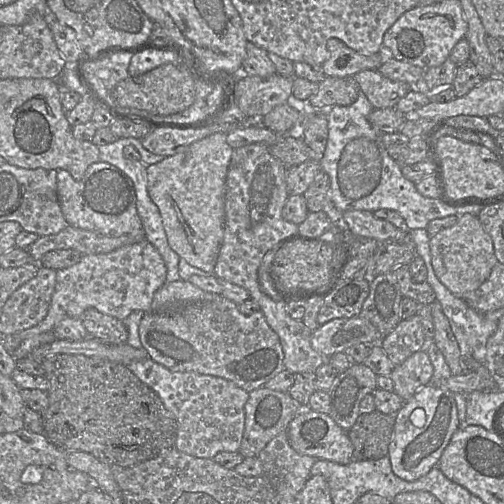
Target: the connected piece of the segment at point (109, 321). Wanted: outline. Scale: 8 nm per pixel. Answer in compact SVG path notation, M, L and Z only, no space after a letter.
M89 308L80 315L80 320L90 337L107 344L123 344L127 341L127 327L116 317Z

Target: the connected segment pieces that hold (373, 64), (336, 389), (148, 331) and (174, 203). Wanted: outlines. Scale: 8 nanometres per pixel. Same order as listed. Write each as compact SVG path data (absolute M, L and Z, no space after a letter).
M331 38L327 41L329 58L321 65L327 77L352 77L363 70L377 70L392 58L392 53L383 45L381 53L362 55L346 46L342 41Z
M352 364L338 374L328 390L331 399L329 416L345 431L349 431L360 415L360 402L377 389L377 375L366 365Z
M222 295L209 301L186 303L169 312L146 312L139 324L139 337L148 357L169 370L224 378L247 392L262 387L285 369L279 337L267 324L263 313L258 310L252 314L243 314L238 304Z
M215 133L208 137L205 137L199 141L194 142L184 151L177 153L170 157L165 157L161 162L147 166L148 183L147 189L148 194L154 204L158 207L163 227L166 233L168 244L170 248L179 255L180 258L184 259L189 265L199 268L208 274L213 274L219 251L223 242L224 237L224 222L225 222L225 184L228 173L229 164L231 161L233 149L229 146L226 141L227 134Z

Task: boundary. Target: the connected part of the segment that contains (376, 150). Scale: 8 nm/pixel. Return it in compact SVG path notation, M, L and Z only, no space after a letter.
M360 90L354 103L349 106L335 105L326 111L328 139L320 165L330 178L330 199L342 211L389 209L398 212L405 220L408 230L426 229L431 220L465 213L478 216L483 207L468 205L450 207L438 198L421 195L415 183L402 174L402 165L387 153L382 143L382 132L369 122L368 115L374 109Z

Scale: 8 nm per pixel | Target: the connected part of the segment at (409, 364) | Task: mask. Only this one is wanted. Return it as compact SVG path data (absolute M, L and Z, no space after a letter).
M424 350L409 356L402 364L395 366L390 374L394 392L408 401L422 387L432 383L432 363Z

